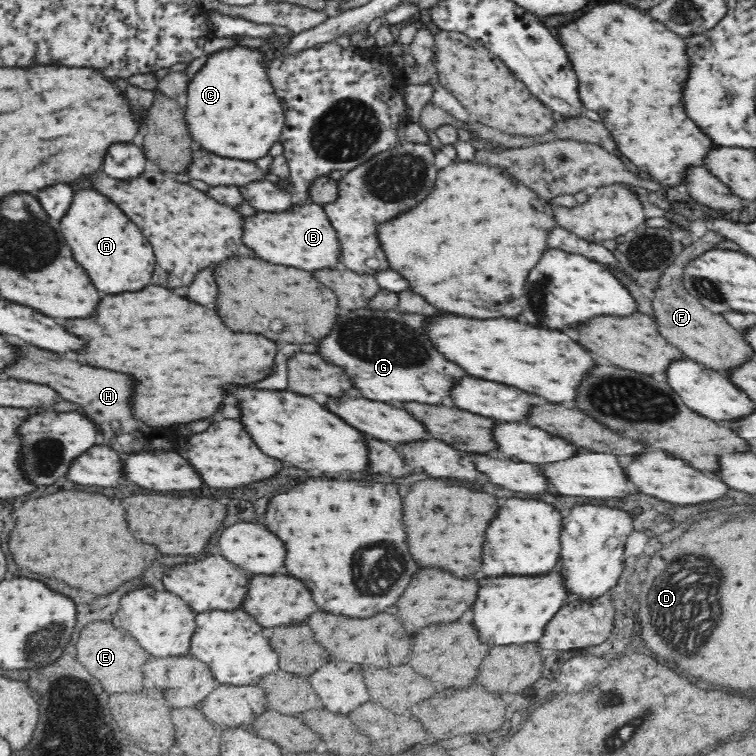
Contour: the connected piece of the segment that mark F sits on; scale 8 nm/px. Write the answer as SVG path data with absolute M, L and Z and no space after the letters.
M708 230L702 237L686 246L674 264L664 270L664 274L662 274L662 278L655 289L652 306L656 308L660 332L664 332L664 336L668 336L668 340L672 340L672 344L676 344L688 358L692 358L692 360L696 360L696 362L700 362L710 369L728 374L732 370L740 368L742 364L746 364L754 356L755 350L752 348L752 343L748 341L748 337L744 333L736 330L728 323L724 315L708 311L701 302L694 300L695 297L684 287L686 266L702 253L716 248L724 240L726 238Z

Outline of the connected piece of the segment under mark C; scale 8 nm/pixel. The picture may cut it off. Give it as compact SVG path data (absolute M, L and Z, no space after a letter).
M236 45L230 49L222 49L214 52L206 63L196 73L194 80L188 82L190 86L186 90L188 94L188 128L190 136L208 152L214 152L218 156L254 161L268 156L270 148L280 140L285 126L285 114L282 110L279 98L274 87L269 83L268 74L264 65L265 53L260 49L251 49Z

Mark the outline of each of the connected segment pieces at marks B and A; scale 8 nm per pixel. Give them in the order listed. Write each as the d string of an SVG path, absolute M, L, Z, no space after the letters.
M311 202L304 206L295 205L292 209L282 213L262 213L257 211L258 216L254 222L248 222L248 234L244 236L244 244L254 248L258 256L262 256L264 260L272 262L272 264L286 264L286 266L296 266L296 268L304 268L304 270L324 270L324 268L336 268L341 264L342 243L338 239L338 233L334 229L331 221L328 219L327 212L324 211L322 205Z
M94 188L76 190L67 211L58 221L58 227L72 246L76 260L88 268L88 274L102 292L118 294L150 284L156 264L152 246L140 228L108 196Z

